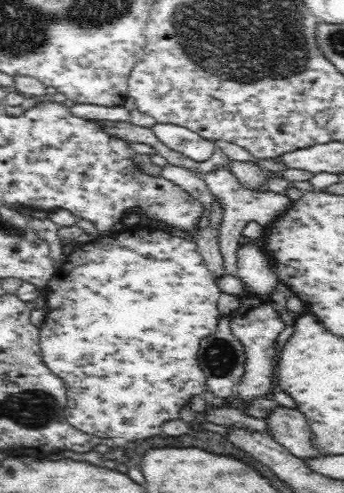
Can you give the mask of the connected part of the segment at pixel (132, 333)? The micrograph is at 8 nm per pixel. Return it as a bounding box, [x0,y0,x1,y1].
[41,227,222,441]

